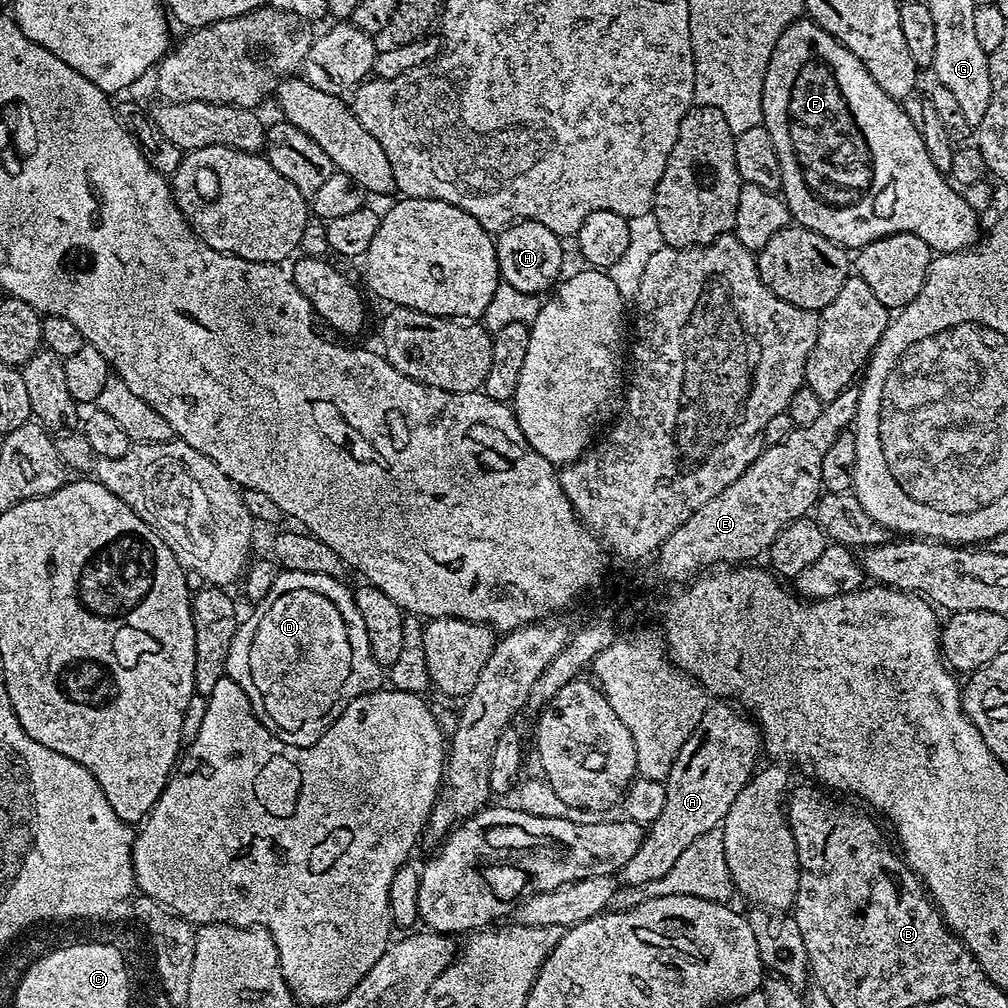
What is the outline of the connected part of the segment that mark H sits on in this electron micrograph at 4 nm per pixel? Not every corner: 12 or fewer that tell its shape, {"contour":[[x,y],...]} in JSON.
{"contour":[[517,220],[495,241],[500,279],[544,294],[561,279],[561,237]]}

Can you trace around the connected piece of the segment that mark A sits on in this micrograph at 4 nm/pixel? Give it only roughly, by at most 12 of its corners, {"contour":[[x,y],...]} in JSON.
{"contour":[[709,703],[663,781],[662,814],[620,869],[670,874],[723,825],[762,756],[759,727]]}

